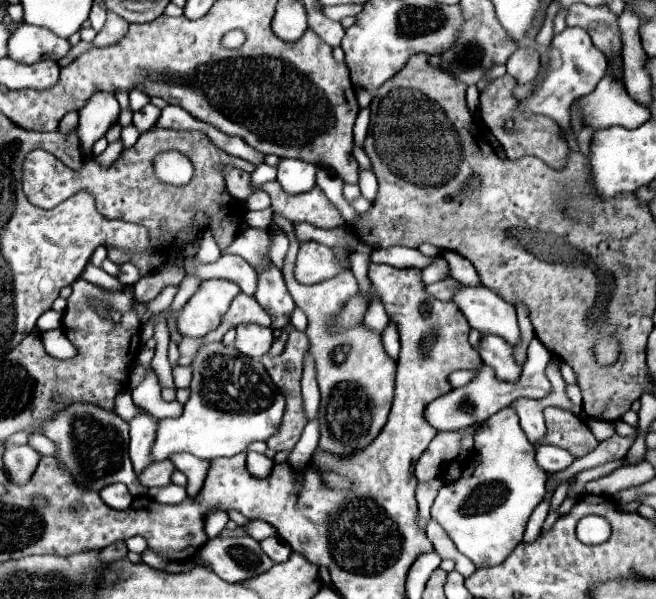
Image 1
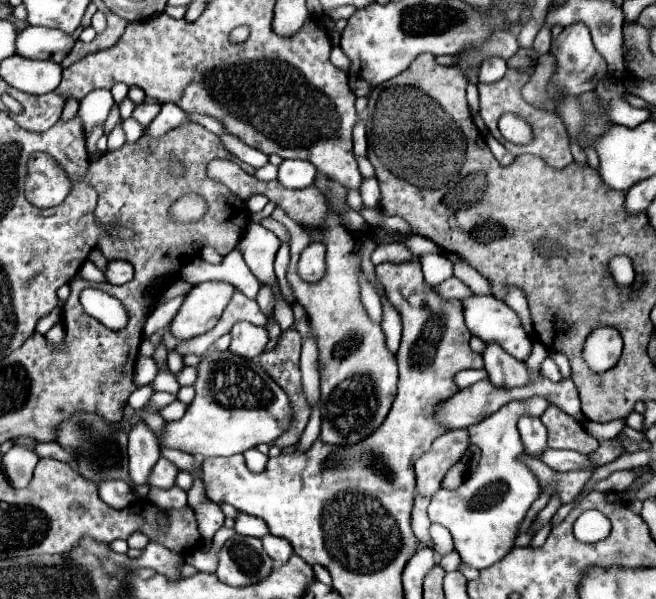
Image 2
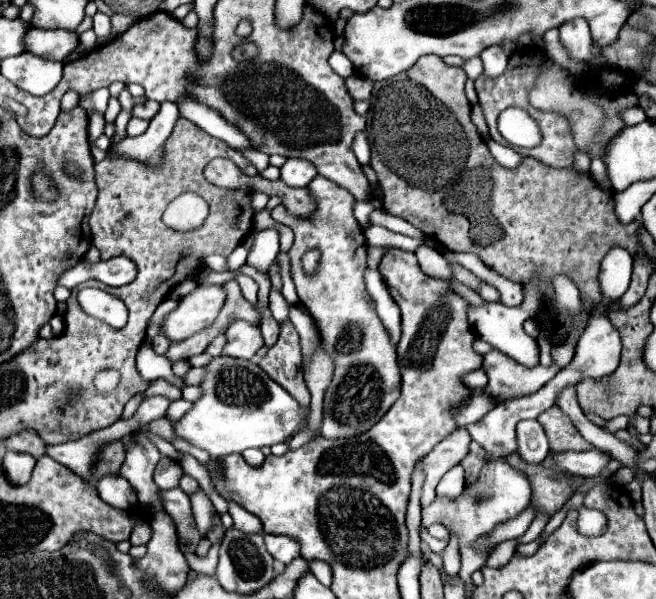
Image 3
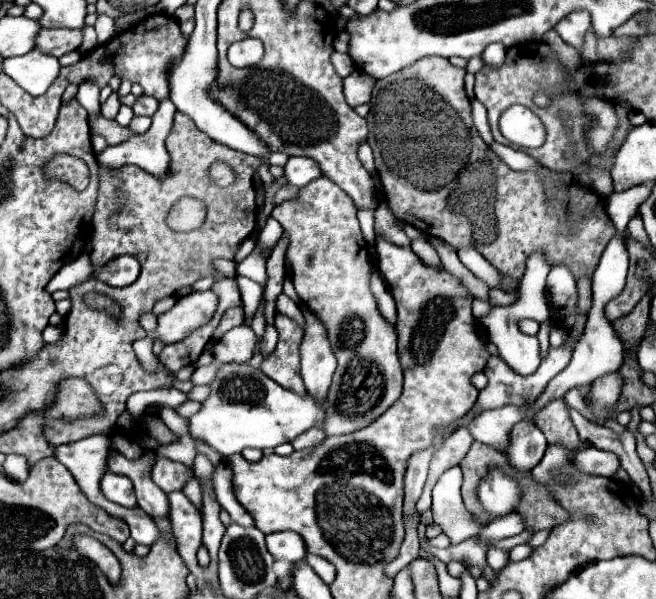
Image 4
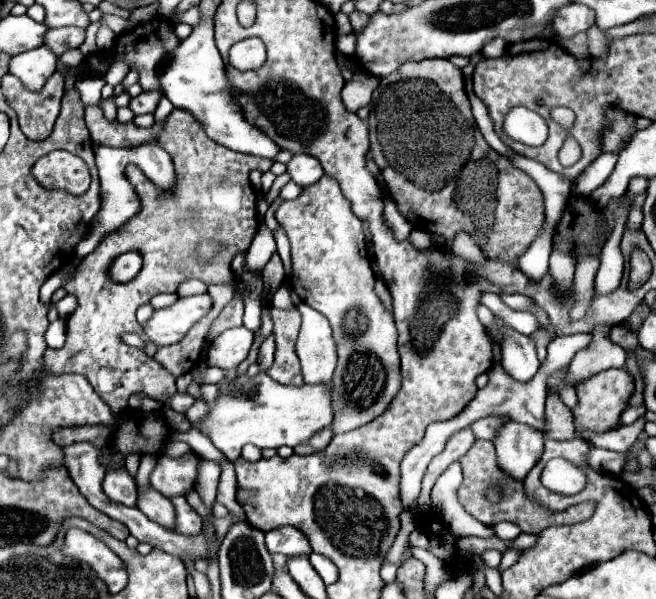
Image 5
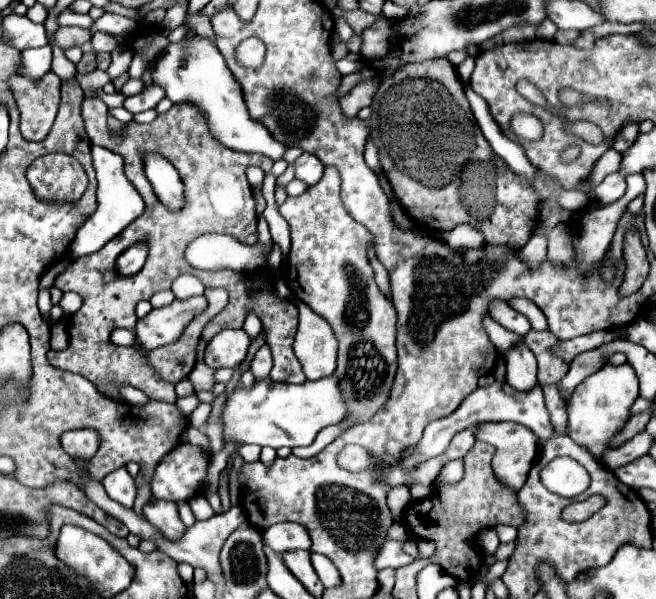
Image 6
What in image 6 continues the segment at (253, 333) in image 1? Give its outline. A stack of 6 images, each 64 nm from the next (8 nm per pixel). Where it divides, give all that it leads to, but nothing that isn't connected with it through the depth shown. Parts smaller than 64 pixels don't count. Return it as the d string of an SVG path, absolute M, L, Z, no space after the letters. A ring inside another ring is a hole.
M222 330L206 346L206 364L210 368L236 368L246 352L250 340L244 330Z

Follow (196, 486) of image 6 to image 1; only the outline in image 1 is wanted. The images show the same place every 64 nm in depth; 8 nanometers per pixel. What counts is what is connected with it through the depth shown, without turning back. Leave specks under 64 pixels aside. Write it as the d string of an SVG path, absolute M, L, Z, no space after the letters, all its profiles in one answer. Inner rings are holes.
M162 460L162 462L152 462L142 474L140 474L140 482L146 488L152 486L166 486L168 482L172 482L172 472L174 472L174 464L170 460Z

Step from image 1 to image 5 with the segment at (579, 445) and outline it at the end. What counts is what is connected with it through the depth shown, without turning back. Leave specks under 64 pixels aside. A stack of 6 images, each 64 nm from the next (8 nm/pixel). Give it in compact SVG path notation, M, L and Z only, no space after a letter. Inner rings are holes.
M549 392L545 403L546 436L556 440L570 440L574 438L574 421L571 409L567 407L557 392Z

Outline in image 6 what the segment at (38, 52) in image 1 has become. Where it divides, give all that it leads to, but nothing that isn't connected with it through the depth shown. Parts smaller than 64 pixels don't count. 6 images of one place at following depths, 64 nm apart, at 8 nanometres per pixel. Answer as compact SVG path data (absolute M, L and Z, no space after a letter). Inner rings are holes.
M58 28L58 32L54 34L54 38L56 38L56 44L62 50L66 50L70 46L82 46L82 44L86 44L92 38L92 34L86 28Z

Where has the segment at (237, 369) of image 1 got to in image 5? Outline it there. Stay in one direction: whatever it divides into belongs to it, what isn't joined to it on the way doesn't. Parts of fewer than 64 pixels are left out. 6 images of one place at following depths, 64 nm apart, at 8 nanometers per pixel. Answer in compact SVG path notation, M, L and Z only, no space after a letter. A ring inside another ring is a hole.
M234 370L228 372L228 382L222 384L218 398L210 404L210 412L196 426L206 432L218 450L236 462L241 455L242 446L254 444L258 448L280 448L306 444L316 432L330 426L334 420L332 408L332 384L302 384L288 386L274 382L268 374L260 372L254 378L246 374L236 376Z

